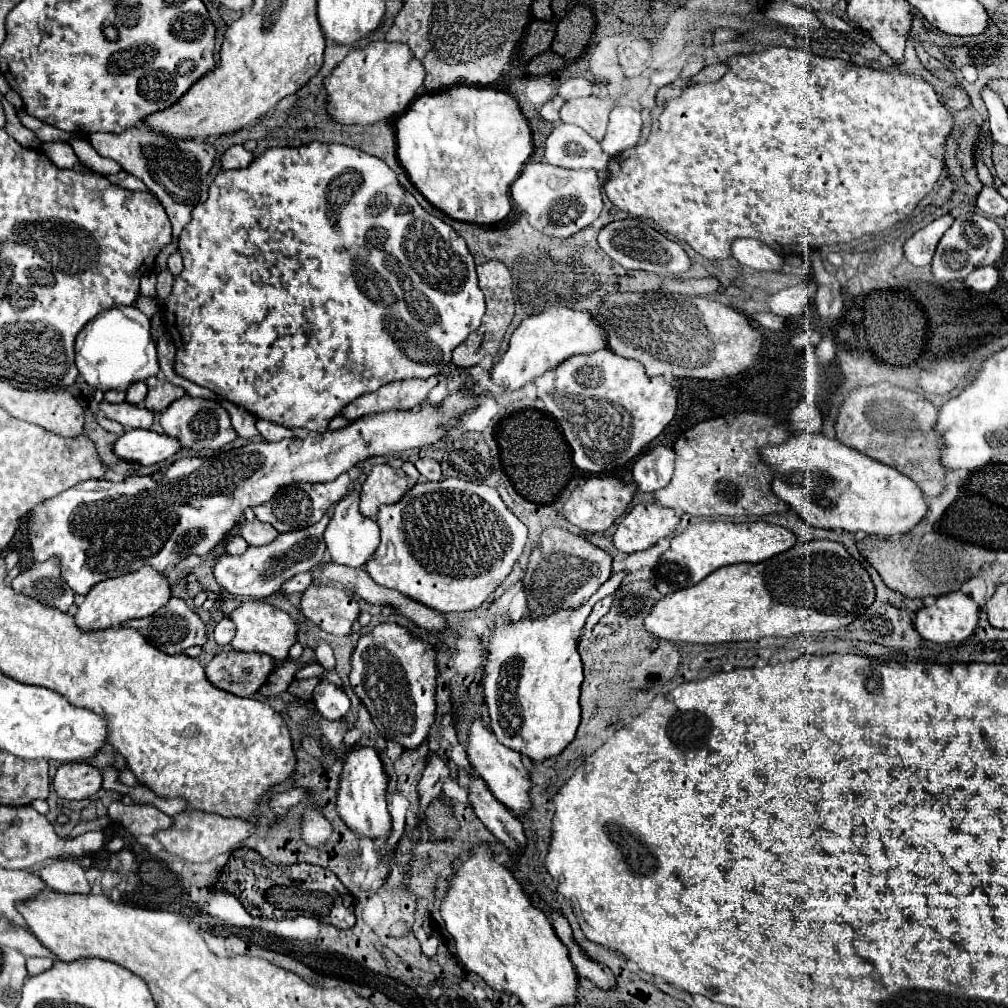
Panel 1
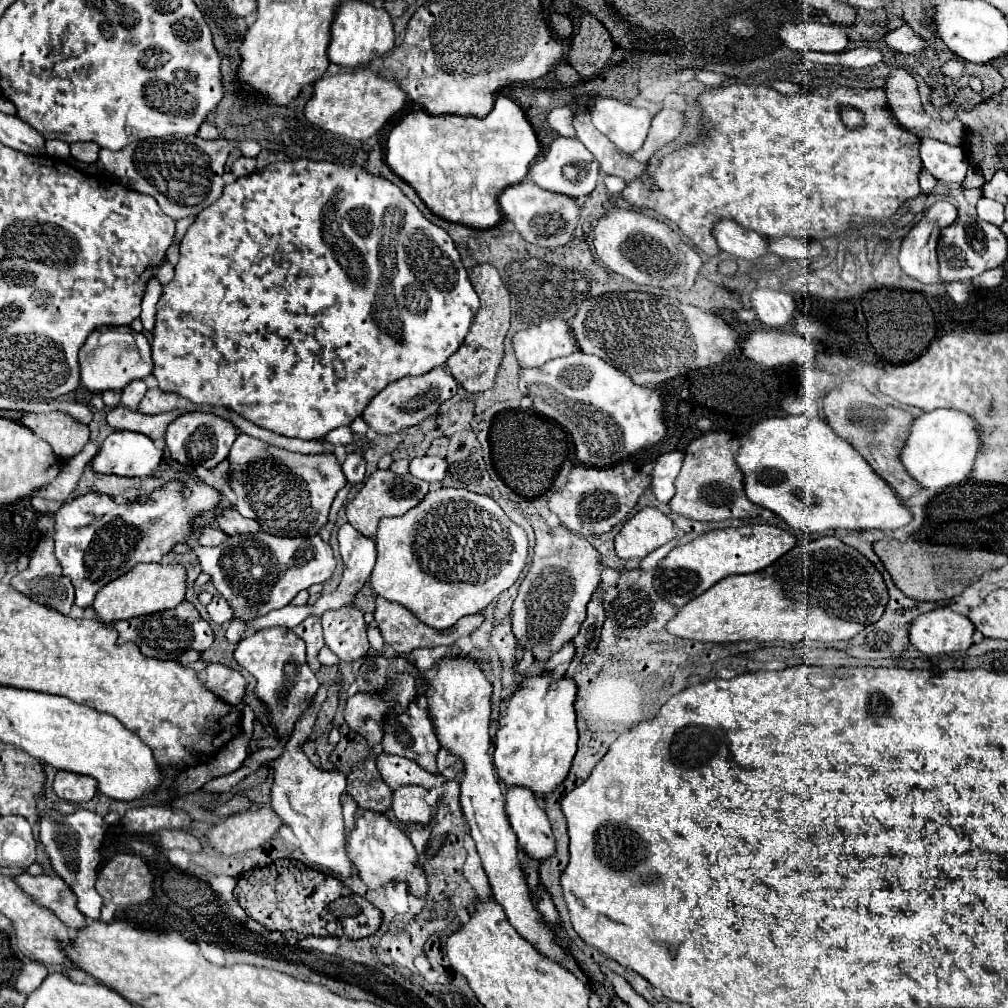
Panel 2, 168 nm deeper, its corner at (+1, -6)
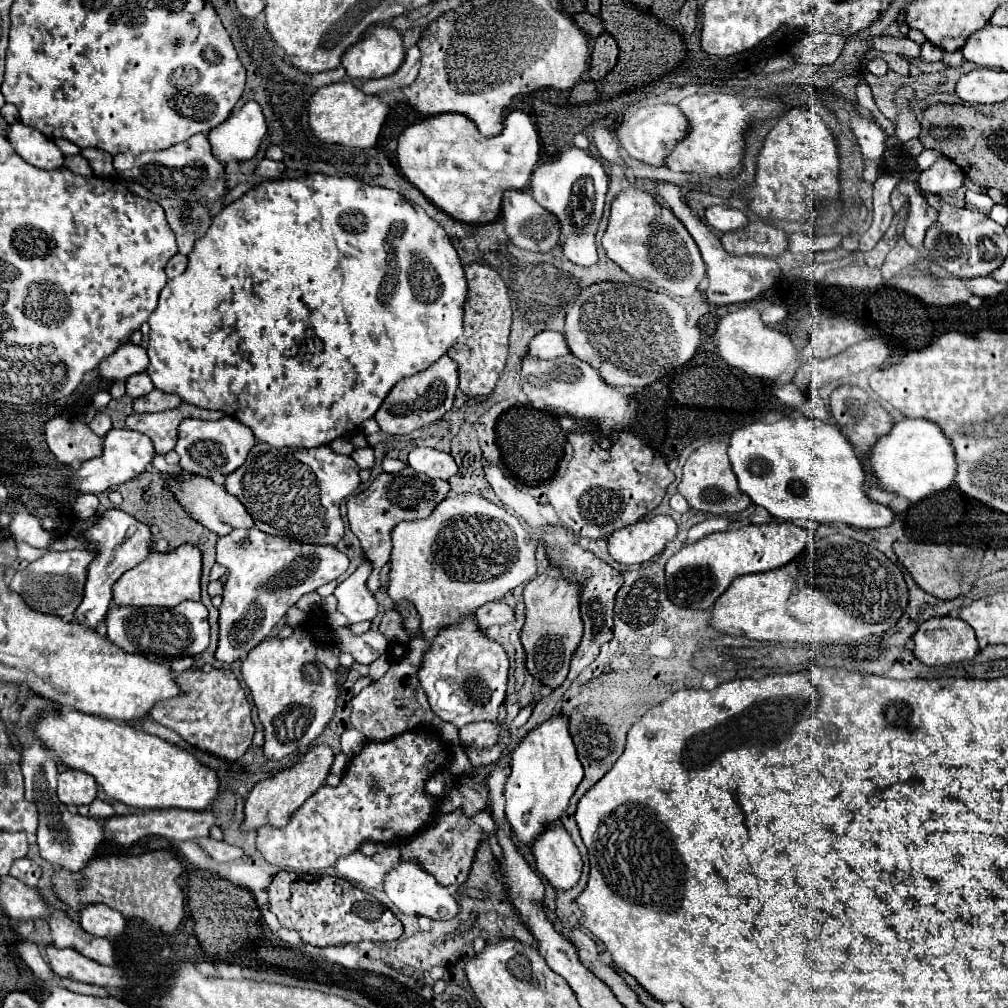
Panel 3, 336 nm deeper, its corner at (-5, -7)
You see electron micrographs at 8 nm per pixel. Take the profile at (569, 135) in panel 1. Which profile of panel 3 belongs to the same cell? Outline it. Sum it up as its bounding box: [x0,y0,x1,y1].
[530,147,608,265]

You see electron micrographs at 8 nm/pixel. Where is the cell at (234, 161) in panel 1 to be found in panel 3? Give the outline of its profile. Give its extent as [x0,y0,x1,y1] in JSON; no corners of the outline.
[256,159,284,179]

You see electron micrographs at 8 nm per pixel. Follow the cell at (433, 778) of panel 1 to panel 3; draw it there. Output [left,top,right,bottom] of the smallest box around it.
[458,723,498,749]

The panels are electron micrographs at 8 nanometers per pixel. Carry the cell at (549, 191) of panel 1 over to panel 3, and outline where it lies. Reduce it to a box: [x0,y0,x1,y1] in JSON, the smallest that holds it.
[500,189,560,253]

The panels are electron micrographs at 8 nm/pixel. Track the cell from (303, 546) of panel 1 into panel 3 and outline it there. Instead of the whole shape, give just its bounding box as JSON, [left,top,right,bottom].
[216,529,348,663]

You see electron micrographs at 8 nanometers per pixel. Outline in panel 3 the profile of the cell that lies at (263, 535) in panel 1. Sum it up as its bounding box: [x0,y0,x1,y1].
[168,475,254,535]

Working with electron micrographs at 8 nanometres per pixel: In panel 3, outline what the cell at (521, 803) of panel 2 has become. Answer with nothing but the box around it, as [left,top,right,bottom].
[532,823,582,889]

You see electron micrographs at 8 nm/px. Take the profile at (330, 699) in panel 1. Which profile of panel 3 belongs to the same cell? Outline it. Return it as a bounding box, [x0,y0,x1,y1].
[340,729,366,759]

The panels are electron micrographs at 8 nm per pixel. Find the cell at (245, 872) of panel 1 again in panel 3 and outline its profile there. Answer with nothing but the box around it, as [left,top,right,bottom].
[268,871,402,945]

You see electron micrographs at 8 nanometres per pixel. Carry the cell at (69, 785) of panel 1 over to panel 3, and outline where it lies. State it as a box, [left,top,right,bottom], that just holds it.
[58,771,96,805]

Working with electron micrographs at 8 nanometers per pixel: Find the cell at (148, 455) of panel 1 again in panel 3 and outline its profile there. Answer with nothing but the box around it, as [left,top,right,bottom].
[70,429,156,493]

